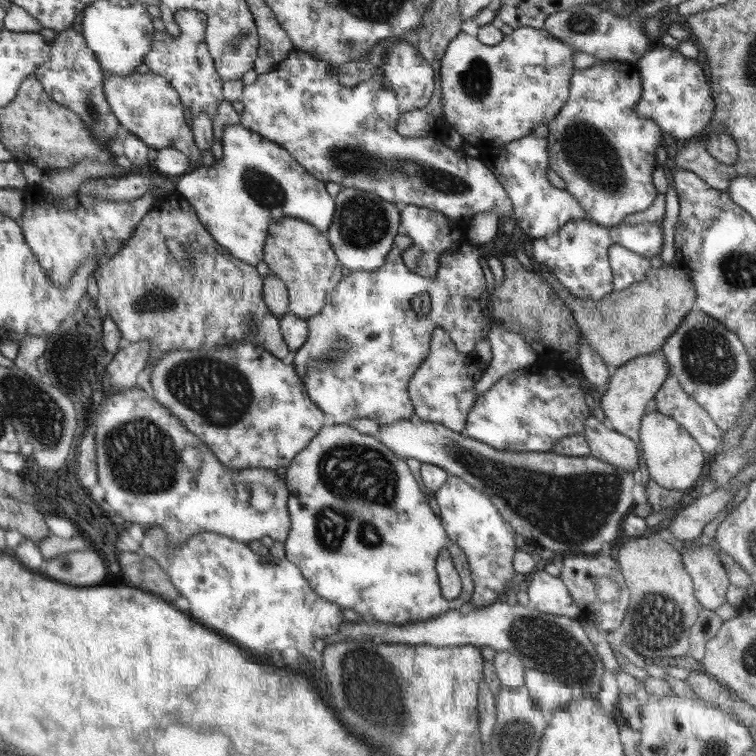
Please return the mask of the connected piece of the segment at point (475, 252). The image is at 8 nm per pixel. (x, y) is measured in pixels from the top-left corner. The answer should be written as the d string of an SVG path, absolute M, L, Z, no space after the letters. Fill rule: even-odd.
M398 234L382 268L372 272L351 271L332 290L322 312L307 318L307 340L294 352L292 365L306 383L312 402L316 402L324 414L334 417L334 425L349 425L357 418L370 419L379 425L412 420L415 407L407 388L416 369L430 356L431 338L436 329L447 330L456 350L464 354L474 352L476 342L486 341L483 339L484 310L489 295L480 253L494 254L494 241L482 247L470 245L467 241L456 242L439 254L438 270L432 278L416 274L403 262L403 252L412 246L413 241L407 234ZM416 294L430 296L428 314L418 314L410 306L410 299Z

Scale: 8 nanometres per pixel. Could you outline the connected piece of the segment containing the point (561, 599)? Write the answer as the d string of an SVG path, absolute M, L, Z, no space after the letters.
M536 570L525 582L525 591L530 600L530 606L548 614L568 618L580 616L580 608L574 603L564 581L543 570Z

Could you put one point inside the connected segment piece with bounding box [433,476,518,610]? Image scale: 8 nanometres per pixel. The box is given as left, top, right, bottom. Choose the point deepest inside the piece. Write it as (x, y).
(472, 520)

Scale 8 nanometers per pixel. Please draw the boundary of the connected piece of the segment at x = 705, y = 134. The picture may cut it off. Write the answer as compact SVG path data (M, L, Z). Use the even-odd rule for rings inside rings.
M655 43L640 61L635 63L642 78L642 96L634 109L638 116L654 120L666 133L669 141L702 140L706 150L724 164L734 164L738 158L736 141L725 131L725 126L714 123L714 99L703 62L688 59L678 50Z

